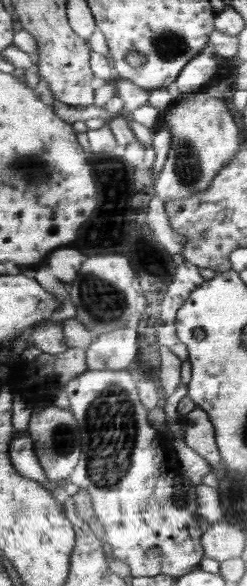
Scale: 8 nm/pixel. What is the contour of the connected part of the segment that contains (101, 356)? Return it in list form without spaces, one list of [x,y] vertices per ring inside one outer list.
[[[128,327],[102,334],[88,350],[90,370],[123,370],[134,367],[132,363],[140,355],[138,331]]]

